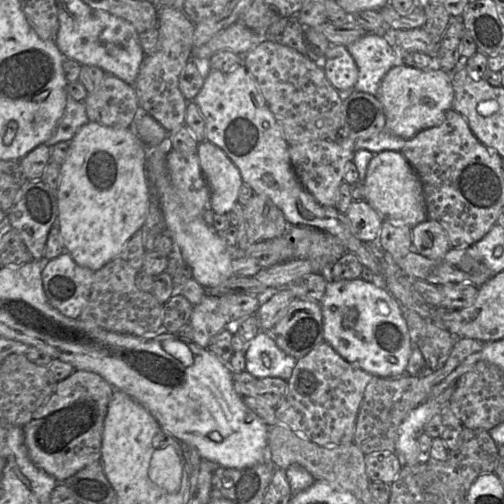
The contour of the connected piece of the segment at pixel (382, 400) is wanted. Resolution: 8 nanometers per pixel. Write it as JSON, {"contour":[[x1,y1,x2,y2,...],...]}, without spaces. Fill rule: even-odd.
{"contour":[[443,369,428,371,418,375,401,375,394,378,373,378,367,385,356,419,354,443,368,455,375,452,395,453,398,428,408,413,424,402,435,385,443,380]]}

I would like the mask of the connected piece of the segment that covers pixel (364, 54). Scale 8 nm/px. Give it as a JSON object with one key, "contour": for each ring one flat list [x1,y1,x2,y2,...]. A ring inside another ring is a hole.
{"contour":[[366,33,346,46,358,67,358,80,348,91,339,92,341,100,353,91,378,96,380,84,386,73,398,65,398,55,393,51,389,38]]}

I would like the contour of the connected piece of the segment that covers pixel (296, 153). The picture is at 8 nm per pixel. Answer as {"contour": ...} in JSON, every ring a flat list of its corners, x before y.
{"contour":[[343,137,341,141,311,140,290,145,289,154,292,167,303,187,322,205,337,207,337,191,343,181,346,164,352,161,354,140]]}

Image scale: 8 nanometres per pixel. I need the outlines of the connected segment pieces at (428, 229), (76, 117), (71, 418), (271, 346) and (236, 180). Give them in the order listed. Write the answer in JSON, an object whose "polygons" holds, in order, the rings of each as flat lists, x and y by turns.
{"polygons":[[[425,221,411,228,412,249,430,259,440,259,452,248,446,231,435,221]],[[67,95,64,113,59,120,54,133,45,143,51,147,54,144,64,141,71,141,77,131,89,122,84,102,73,99]],[[75,370,70,377,58,382,50,399,23,426,31,460,58,483,100,461,104,420,114,391,100,375,85,370]],[[259,332,244,349,246,371,257,379,276,377,288,381,297,359,283,352,269,332]],[[198,144,201,171,210,188,210,209,215,214,228,214,237,201,243,180,239,169,215,144]]]}

